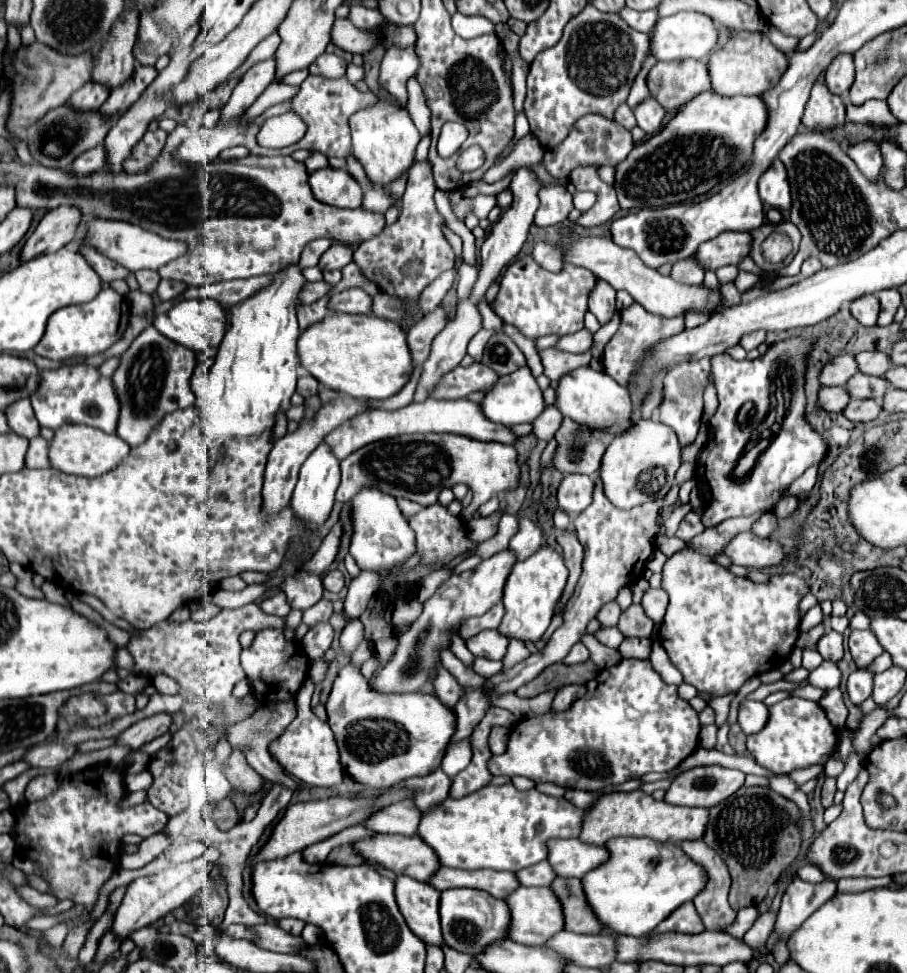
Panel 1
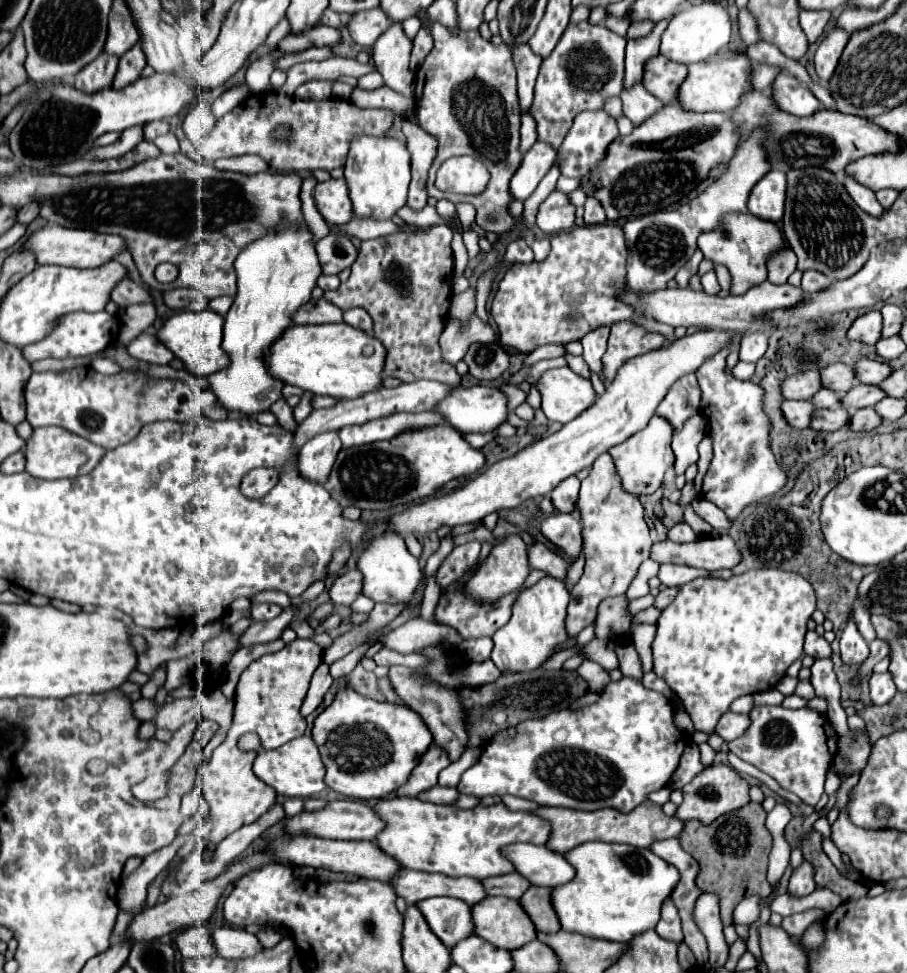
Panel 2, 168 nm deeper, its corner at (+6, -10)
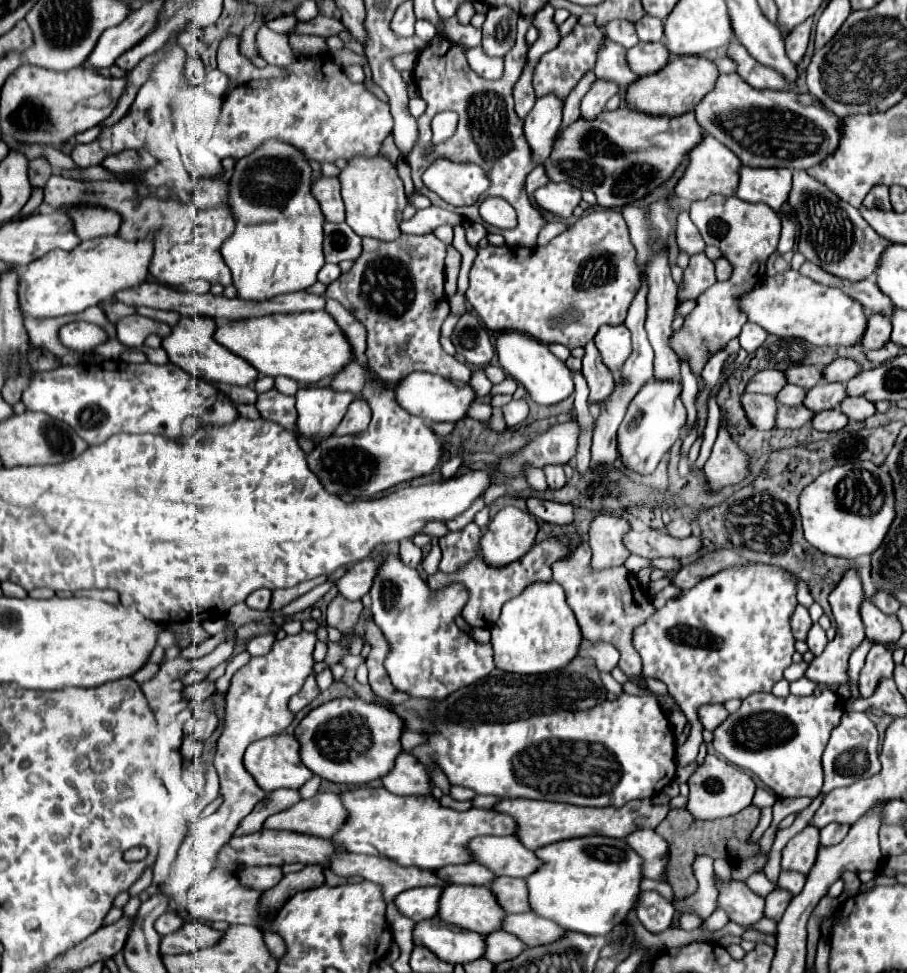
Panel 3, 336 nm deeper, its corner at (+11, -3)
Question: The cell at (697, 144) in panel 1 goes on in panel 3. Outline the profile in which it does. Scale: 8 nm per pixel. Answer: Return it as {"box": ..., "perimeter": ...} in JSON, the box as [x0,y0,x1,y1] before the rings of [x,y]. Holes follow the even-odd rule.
{"box":[545,106,705,208],"perimeter":[[[621,106],[615,112],[603,112],[593,124],[577,120],[559,134],[545,170],[555,182],[591,190],[603,208],[623,208],[665,184],[689,156],[689,150],[701,144],[705,134],[695,120],[695,112],[683,116],[653,116]]]}

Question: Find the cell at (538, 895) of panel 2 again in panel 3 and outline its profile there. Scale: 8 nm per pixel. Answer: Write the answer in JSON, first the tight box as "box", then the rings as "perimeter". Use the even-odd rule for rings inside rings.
{"box":[491,876,531,912],"perimeter":[[[499,876],[495,884],[491,884],[491,890],[495,890],[499,904],[505,908],[505,912],[531,912],[529,906],[529,890],[525,880],[515,880],[509,876]]]}

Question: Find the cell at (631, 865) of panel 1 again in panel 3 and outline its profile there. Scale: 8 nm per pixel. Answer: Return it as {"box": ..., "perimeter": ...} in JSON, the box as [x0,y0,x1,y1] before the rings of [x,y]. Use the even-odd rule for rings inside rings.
{"box":[527,836,643,936],"perimeter":[[[585,836],[571,838],[563,842],[549,844],[547,848],[535,850],[543,860],[543,868],[535,876],[527,878],[529,884],[529,904],[535,914],[553,920],[561,928],[581,932],[587,936],[605,936],[615,926],[623,924],[629,914],[635,910],[635,904],[641,898],[641,880],[643,880],[643,858],[627,846],[625,840],[607,838],[607,836]]]}

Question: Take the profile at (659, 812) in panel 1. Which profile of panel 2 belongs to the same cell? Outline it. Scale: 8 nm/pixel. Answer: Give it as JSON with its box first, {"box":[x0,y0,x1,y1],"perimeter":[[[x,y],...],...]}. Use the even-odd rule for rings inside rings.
{"box":[532,801,682,853],"perimeter":[[[644,801],[640,807],[632,809],[630,813],[620,813],[616,809],[598,809],[598,811],[576,811],[576,809],[562,809],[562,807],[538,807],[532,811],[540,819],[548,821],[552,825],[550,837],[548,837],[548,849],[556,853],[568,853],[576,845],[582,845],[586,841],[604,841],[604,843],[626,843],[632,847],[650,847],[654,841],[678,837],[682,831],[682,821],[676,817],[664,815],[662,807]]]}

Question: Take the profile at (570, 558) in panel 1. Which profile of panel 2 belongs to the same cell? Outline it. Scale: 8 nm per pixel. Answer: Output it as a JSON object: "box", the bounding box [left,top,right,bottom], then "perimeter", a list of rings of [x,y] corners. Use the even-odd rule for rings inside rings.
{"box":[542,513,582,559],"perimeter":[[[560,513],[548,515],[542,521],[542,533],[560,549],[564,549],[570,555],[570,559],[578,559],[582,547],[582,535],[580,535],[580,523],[572,515],[560,515]]]}

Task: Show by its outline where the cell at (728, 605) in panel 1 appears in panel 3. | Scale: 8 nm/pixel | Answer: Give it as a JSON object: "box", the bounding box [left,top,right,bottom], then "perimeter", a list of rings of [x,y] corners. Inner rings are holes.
{"box":[633,562,797,764],"perimeter":[[[747,562],[745,566],[725,568],[693,588],[683,590],[643,626],[635,628],[633,644],[643,660],[643,676],[663,680],[691,724],[689,740],[677,748],[677,764],[689,764],[697,758],[703,742],[703,724],[699,722],[699,708],[703,704],[725,704],[731,698],[743,700],[753,692],[771,692],[773,684],[783,678],[783,670],[791,664],[795,652],[795,638],[791,632],[791,616],[795,608],[797,582],[787,570],[771,564]]]}

